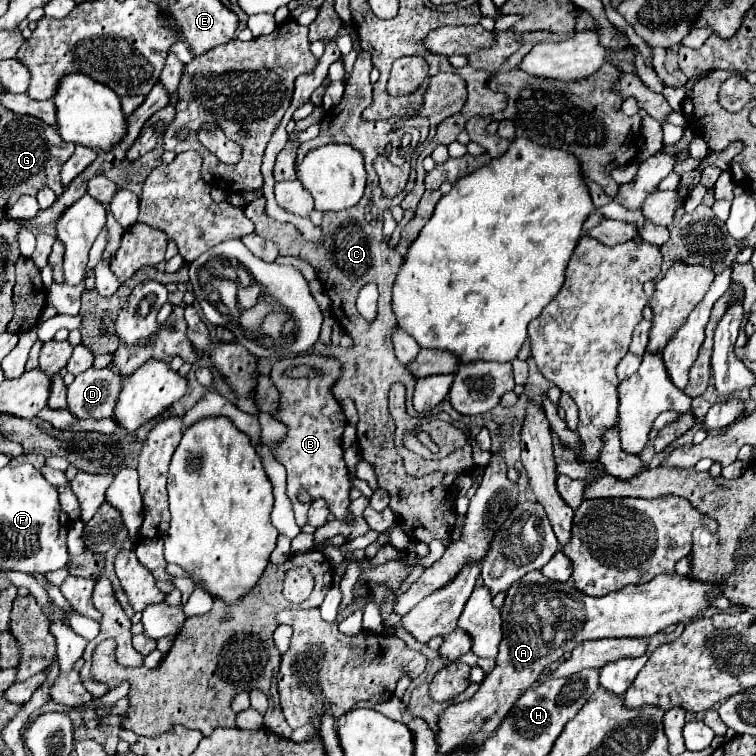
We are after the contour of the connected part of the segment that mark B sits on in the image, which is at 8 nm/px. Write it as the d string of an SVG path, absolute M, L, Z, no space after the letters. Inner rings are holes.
M302 354L296 358L282 358L274 364L272 368L272 382L280 390L280 414L278 420L284 422L290 430L284 442L276 450L276 460L284 464L288 472L288 498L292 500L294 506L294 516L296 524L304 526L306 524L306 512L310 504L302 504L298 500L300 490L306 490L312 498L322 496L328 502L330 514L334 514L336 520L350 522L350 482L348 482L348 468L344 462L344 450L342 450L342 432L346 428L346 416L340 408L340 404L334 400L330 388L340 376L340 364L330 358L320 358L320 356L310 356ZM298 364L306 364L312 370L318 372L314 378L290 378L284 376L284 368L292 368Z

